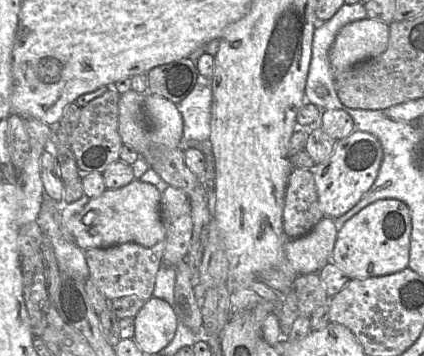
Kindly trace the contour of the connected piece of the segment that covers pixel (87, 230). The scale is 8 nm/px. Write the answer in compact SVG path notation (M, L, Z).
M134 179L124 187L106 189L100 196L91 198L82 210L67 220L65 227L82 250L128 242L152 247L166 237L160 217L160 198L161 193L154 185Z

